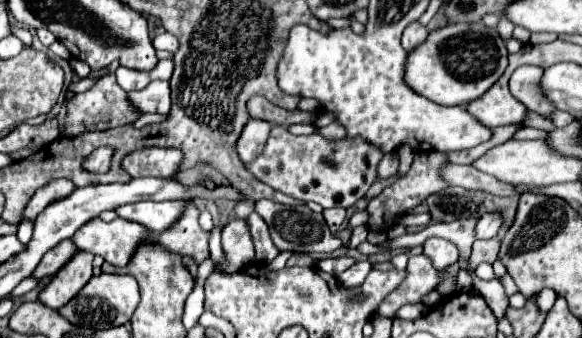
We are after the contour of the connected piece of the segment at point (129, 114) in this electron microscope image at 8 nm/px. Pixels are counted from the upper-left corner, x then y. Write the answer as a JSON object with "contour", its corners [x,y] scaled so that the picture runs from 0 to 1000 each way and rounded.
{"contour":[[[182,213],[165,237],[165,249],[155,266],[117,290],[113,361],[103,379],[103,402],[127,408],[127,402],[141,402],[148,391],[186,385],[186,379],[199,379],[210,367],[227,367],[230,355],[237,355],[237,343],[241,337],[230,337],[230,325],[223,325],[223,302],[216,302],[216,272],[199,249],[196,213]]]}

